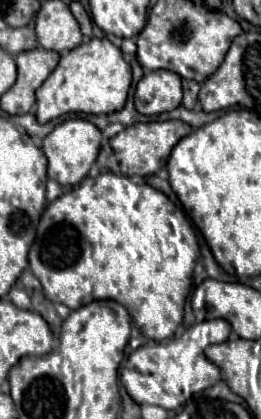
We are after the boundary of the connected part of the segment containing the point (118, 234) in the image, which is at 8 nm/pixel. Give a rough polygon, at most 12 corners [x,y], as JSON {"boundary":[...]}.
{"boundary":[[111,172],[51,202],[45,296],[175,334],[200,256],[163,192]]}

